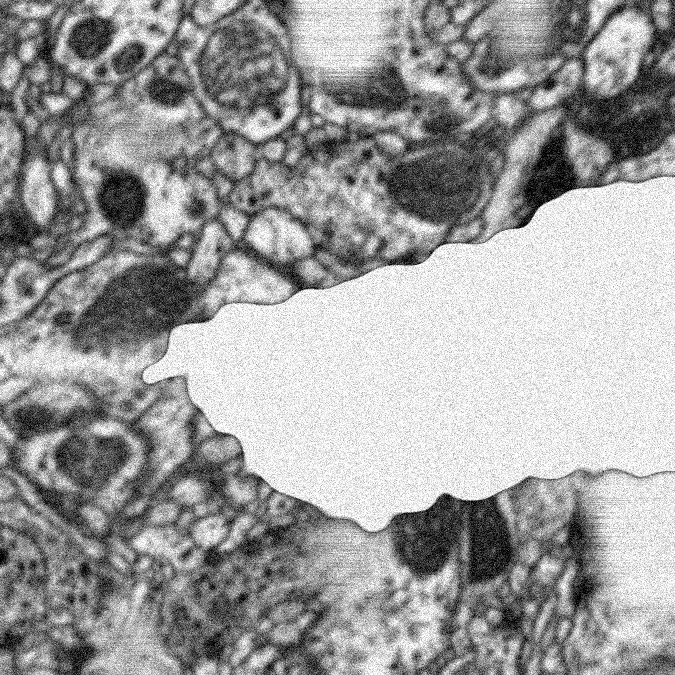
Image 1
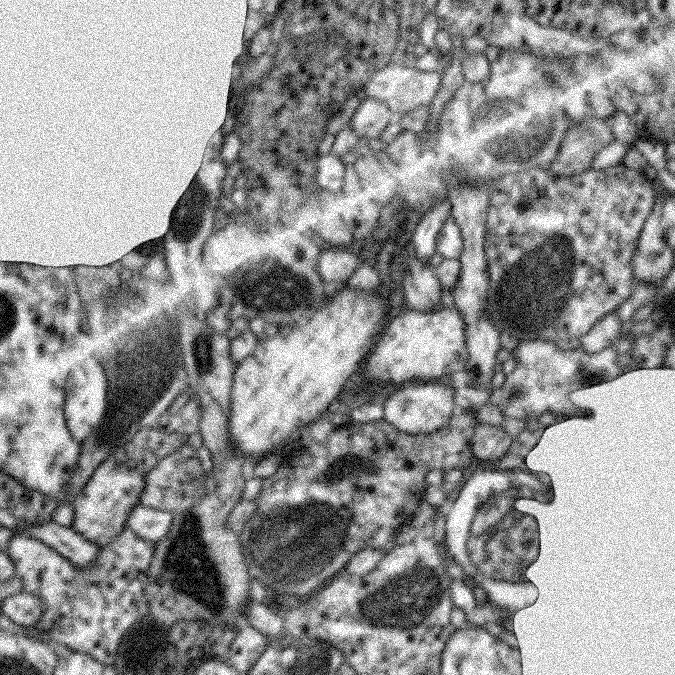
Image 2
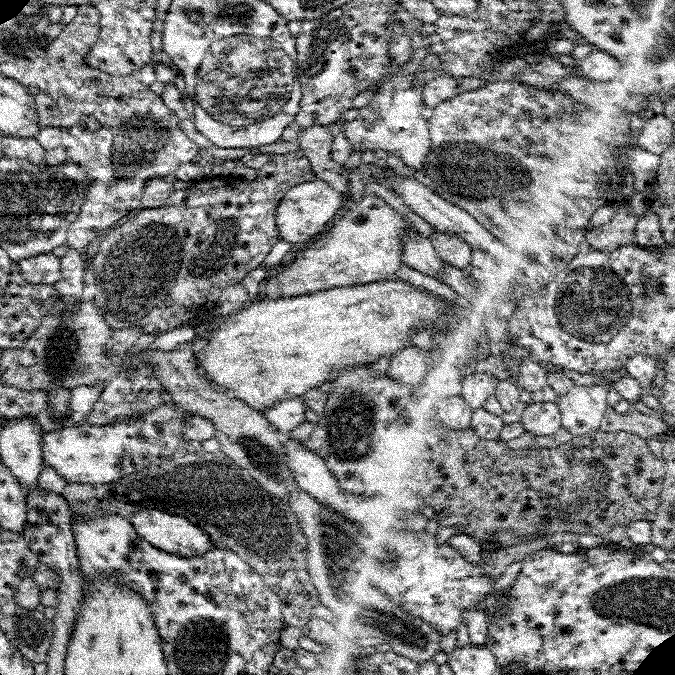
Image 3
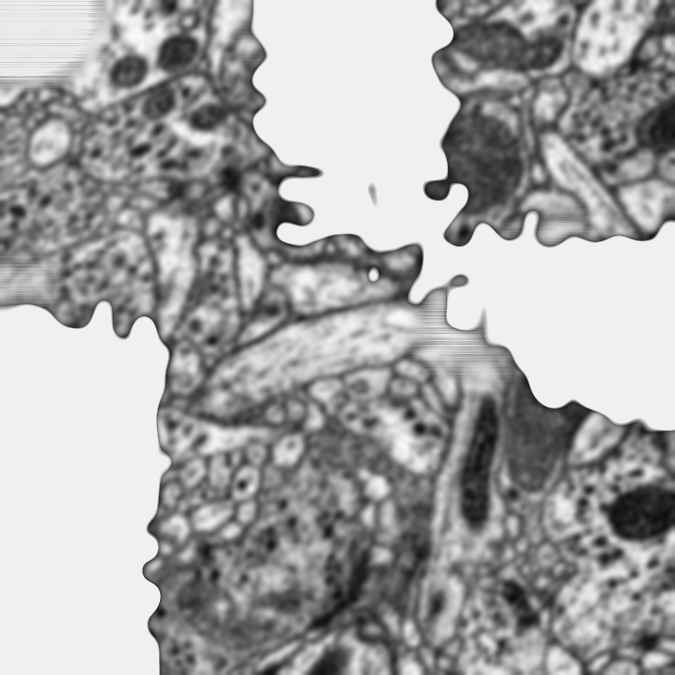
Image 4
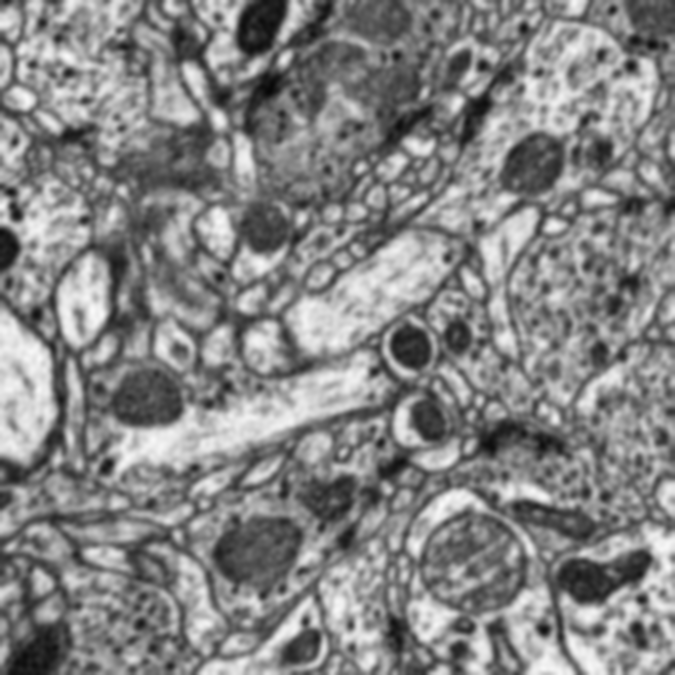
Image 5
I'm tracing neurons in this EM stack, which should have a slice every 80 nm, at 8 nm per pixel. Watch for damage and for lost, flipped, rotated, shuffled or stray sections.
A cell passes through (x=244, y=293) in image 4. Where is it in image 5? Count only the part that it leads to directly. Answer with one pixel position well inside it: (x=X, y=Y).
(x=454, y=381)

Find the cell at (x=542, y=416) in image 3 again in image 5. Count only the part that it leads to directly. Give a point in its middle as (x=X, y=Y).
(x=389, y=168)

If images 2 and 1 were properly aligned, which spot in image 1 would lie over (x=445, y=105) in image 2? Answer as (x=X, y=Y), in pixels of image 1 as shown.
(x=145, y=510)

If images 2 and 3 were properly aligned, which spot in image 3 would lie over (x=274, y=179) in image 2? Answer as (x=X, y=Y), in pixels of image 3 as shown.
(x=453, y=476)

